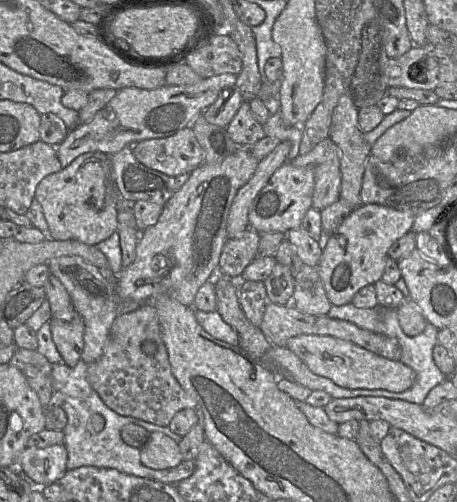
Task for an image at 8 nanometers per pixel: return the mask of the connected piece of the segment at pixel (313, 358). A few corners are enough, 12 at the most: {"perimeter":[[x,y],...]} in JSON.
{"perimeter":[[291,337],[313,373],[349,389],[404,392],[416,372],[350,341]]}

